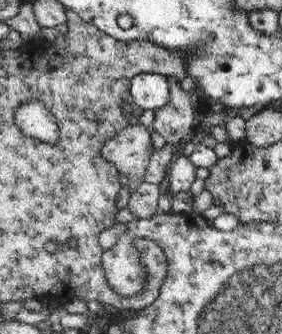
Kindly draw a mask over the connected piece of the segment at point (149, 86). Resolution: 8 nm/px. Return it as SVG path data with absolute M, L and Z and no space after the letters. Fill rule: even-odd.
M135 73L128 87L130 99L143 111L162 108L170 98L168 80L161 74Z

